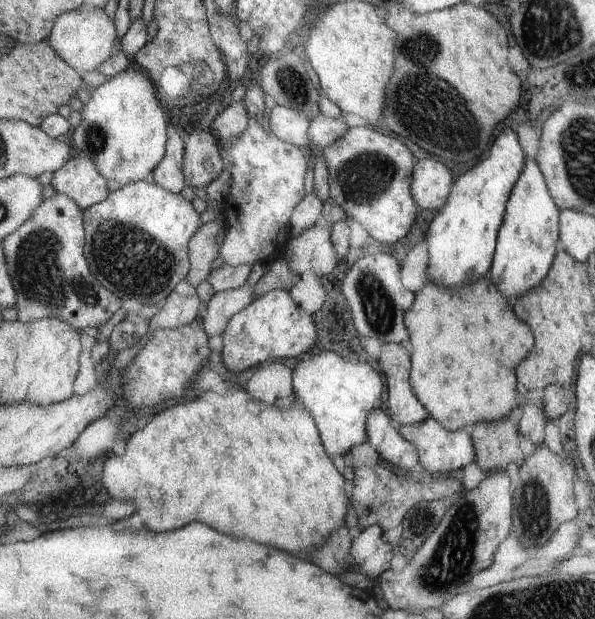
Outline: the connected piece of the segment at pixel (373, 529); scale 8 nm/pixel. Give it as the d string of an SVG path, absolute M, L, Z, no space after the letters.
M377 524L357 530L349 547L348 553L353 560L353 566L359 566L363 575L372 579L390 568L390 560L395 553L382 537L382 532L382 528Z

